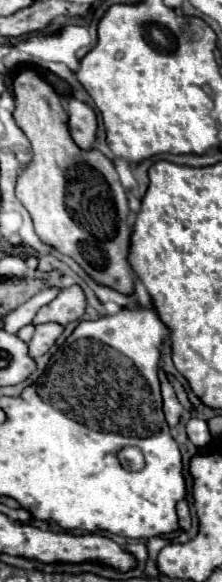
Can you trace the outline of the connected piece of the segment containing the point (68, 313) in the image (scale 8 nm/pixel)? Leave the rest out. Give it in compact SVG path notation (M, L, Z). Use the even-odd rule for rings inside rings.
M71 286L61 290L53 302L49 302L37 312L37 316L33 318L33 326L45 324L45 322L57 322L65 326L69 322L79 320L83 312L85 312L83 290L79 286Z

